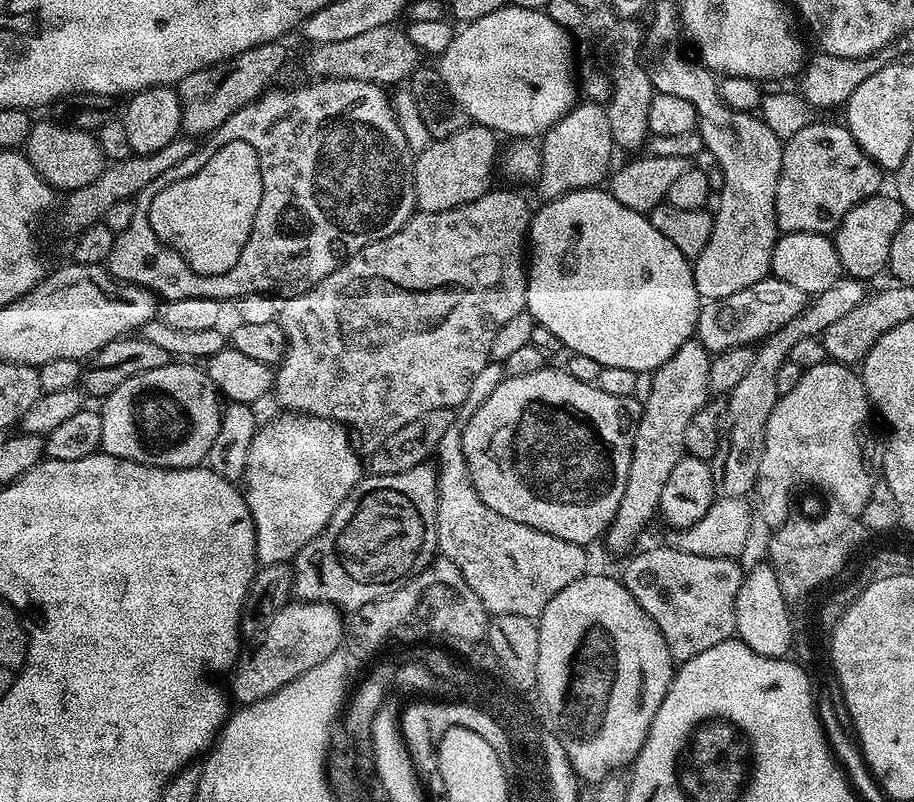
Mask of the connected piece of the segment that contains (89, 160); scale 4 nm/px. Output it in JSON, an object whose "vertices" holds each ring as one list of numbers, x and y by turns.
{"vertices":[[47,118,41,122,33,123,32,128,28,131,26,141,26,155,28,161,34,166,34,170,38,170,38,174,46,183,51,184,53,189,61,190,65,193,78,190,88,183,94,182,94,178,98,178,98,174,102,174,102,170,106,167,106,157,104,151,100,149,95,135,91,132,83,132,77,128,70,128,67,124,61,124,55,119]]}

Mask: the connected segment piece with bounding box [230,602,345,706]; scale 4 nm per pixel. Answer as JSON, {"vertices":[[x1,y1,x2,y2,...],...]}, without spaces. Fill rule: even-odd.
{"vertices":[[288,602,278,609,263,635,241,651,230,673,230,696,237,705,253,704,283,693,290,682,312,672,318,662,330,658,341,647,345,619,341,609,332,604,295,603]]}

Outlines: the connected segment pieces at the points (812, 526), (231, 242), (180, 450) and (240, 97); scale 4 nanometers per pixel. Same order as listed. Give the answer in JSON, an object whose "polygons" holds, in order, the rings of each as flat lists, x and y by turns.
{"polygons":[[[831,503,828,512,816,517,791,515,779,525,768,544,768,562,782,588,782,596,790,606,810,595,820,586,834,579,844,568,852,552,866,538,868,528,841,507]],[[227,143,196,174,171,183,151,200,151,229,200,276,220,278,238,262,261,205,260,159,254,146]],[[170,362,146,374,126,378,118,390,103,397,101,449,114,458,159,468,199,468,218,438,222,400,207,371,192,362]],[[283,43,259,44,242,54,232,56,220,64,212,64,208,68,190,74,178,85,180,105,182,106,181,129,193,138,207,137,214,132,230,114,242,110,250,102,254,102,273,87,272,76,280,72,288,52]]]}

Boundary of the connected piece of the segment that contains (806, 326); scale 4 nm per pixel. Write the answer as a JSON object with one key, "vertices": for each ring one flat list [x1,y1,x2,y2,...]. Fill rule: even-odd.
{"vertices":[[841,278,838,282,834,282,834,286,830,286,830,290,815,293,798,318,792,318,790,322,786,322,786,326,782,326,782,330,767,336,756,348,754,362,750,362,750,370,746,370,746,378,742,378,742,382,738,382,738,386,734,386,734,390,727,393,728,409,720,429,718,454,714,454,714,458,710,461,714,474,714,490,719,499,747,497,756,487,758,466,762,466,762,454,766,446,766,422,769,414,774,410,776,401,780,399,778,394,778,370,782,370,784,363,789,360,788,352,790,349,798,342,803,342,805,338,823,337,826,326,830,326,830,322,838,322,838,318,850,314,850,310,854,310,856,306,863,302,866,297,864,288,866,288,865,281]]}

